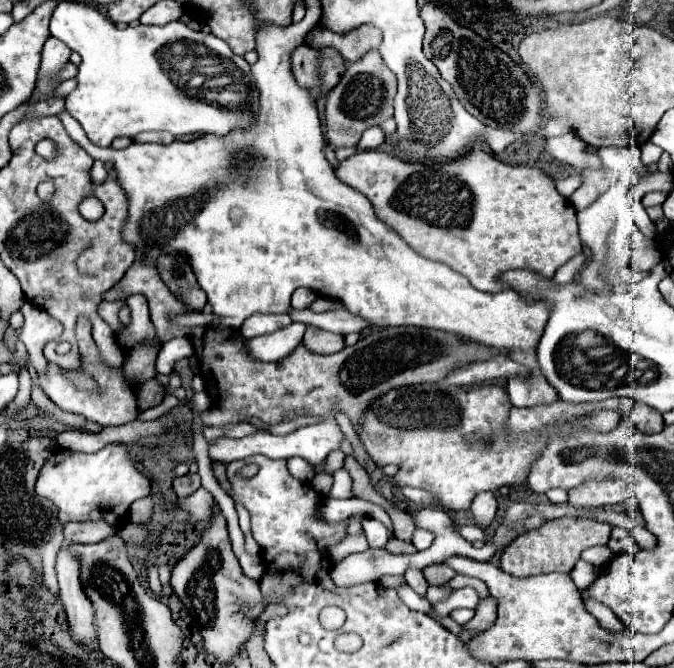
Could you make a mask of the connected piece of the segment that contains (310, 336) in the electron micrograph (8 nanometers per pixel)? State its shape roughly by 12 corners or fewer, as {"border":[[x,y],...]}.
{"border":[[306,326],[302,344],[314,354],[344,348],[340,334]]}

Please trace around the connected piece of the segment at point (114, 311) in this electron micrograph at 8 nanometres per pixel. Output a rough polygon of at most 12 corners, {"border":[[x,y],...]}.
{"border":[[124,300],[102,301],[98,313],[114,332],[122,326],[118,312]]}

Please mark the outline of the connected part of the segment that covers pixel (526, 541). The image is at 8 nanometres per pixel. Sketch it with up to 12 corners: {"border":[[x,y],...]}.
{"border":[[562,517],[502,551],[512,576],[570,572],[612,526]]}

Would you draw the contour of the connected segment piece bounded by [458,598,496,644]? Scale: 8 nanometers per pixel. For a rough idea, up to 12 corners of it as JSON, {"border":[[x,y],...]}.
{"border":[[486,598],[476,616],[462,626],[458,638],[466,644],[476,632],[496,622],[496,602]]}

